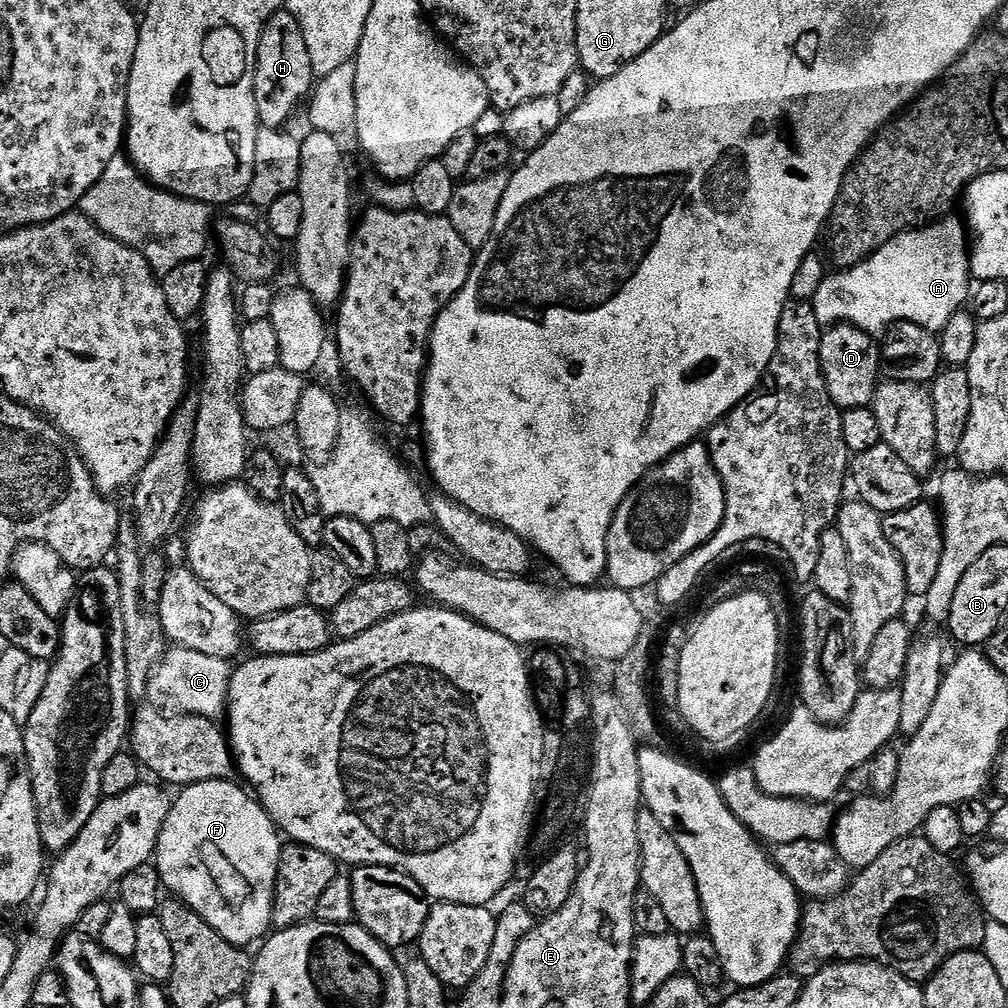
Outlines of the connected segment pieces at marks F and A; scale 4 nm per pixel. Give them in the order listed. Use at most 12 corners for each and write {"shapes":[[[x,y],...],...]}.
{"shapes":[[[227,779],[175,797],[155,859],[232,944],[274,924],[282,832]],[[944,218],[828,274],[821,325],[939,333],[969,303],[969,233]]]}

